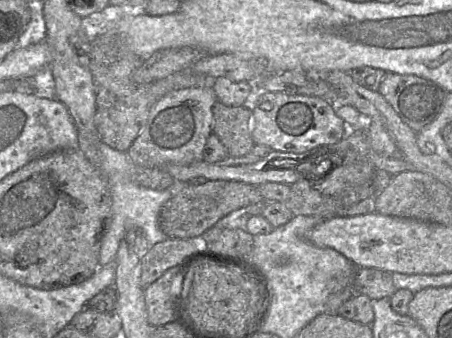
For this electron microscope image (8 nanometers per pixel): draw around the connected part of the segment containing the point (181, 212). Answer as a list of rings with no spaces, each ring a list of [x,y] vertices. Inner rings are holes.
[[[208,181],[185,186],[161,208],[159,226],[171,239],[198,240],[232,212],[264,202],[260,187],[237,181]]]

